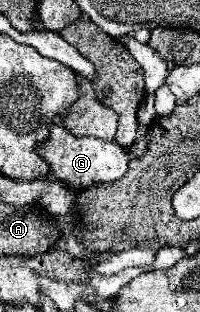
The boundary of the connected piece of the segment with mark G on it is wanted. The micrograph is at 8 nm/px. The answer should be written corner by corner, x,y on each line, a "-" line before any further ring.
52,124
50,138
46,140
46,144
38,148
38,154
50,164
54,178
68,182
76,190
84,190
96,182
118,180
128,170
128,160
130,160
130,156
116,142
106,142
100,138
92,138
92,136
76,138
74,134
70,134
68,130
56,124

